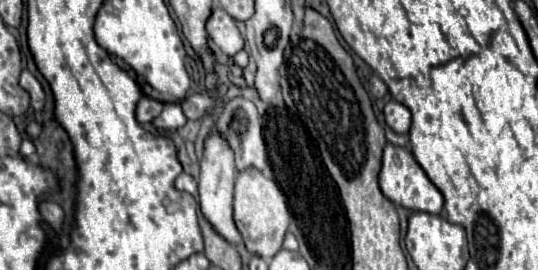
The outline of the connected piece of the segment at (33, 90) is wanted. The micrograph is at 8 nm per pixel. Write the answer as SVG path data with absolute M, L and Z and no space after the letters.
M27 69L21 73L21 87L25 87L31 95L31 105L35 109L43 109L45 105L45 91L41 87L41 83L35 79L35 75L31 75Z

